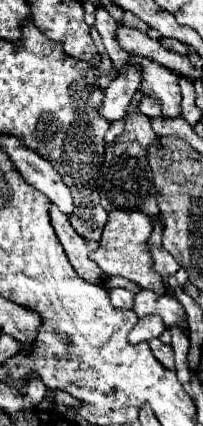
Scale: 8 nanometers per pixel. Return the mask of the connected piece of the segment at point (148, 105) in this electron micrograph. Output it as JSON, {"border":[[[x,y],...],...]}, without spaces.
{"border":[[[144,97],[142,103],[140,103],[140,111],[150,119],[162,117],[162,107],[160,107],[158,99],[154,99],[154,97]]]}

